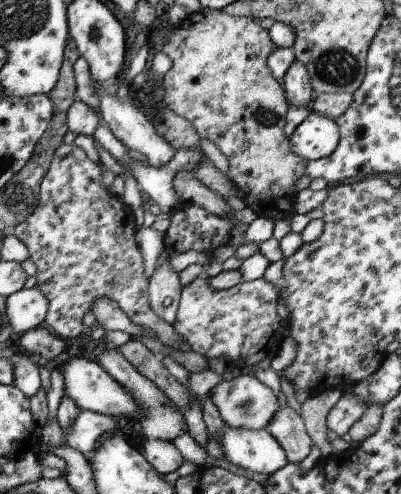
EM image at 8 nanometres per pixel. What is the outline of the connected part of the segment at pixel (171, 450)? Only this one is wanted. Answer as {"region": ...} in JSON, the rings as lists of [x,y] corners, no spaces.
{"region":[[[159,439],[144,440],[143,456],[162,476],[178,471],[185,462],[182,454],[176,449],[172,441]]]}

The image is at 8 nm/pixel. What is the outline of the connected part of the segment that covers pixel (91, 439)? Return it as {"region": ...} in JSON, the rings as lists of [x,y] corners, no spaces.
{"region":[[[81,410],[80,414],[70,422],[70,428],[64,428],[66,444],[74,450],[87,456],[95,450],[96,440],[104,432],[112,432],[116,428],[116,419],[112,416],[104,416],[93,411]]]}

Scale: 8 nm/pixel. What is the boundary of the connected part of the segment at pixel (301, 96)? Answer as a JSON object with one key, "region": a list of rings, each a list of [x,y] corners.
{"region":[[[295,60],[291,68],[288,68],[282,84],[290,109],[292,106],[310,108],[316,94],[312,89],[310,76],[308,76],[308,70],[306,70],[304,64]]]}

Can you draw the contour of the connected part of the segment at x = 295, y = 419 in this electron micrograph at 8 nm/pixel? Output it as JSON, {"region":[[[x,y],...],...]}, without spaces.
{"region":[[[288,404],[276,410],[266,430],[282,446],[288,462],[293,464],[301,464],[313,448],[304,420]]]}

